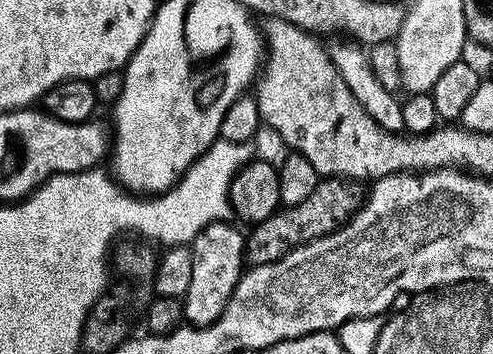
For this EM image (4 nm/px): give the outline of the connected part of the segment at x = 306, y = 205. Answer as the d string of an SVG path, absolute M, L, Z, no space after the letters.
M323 177L310 195L301 203L280 207L246 234L248 266L271 265L292 253L297 247L316 241L347 224L365 200L365 189L360 182L349 177Z

